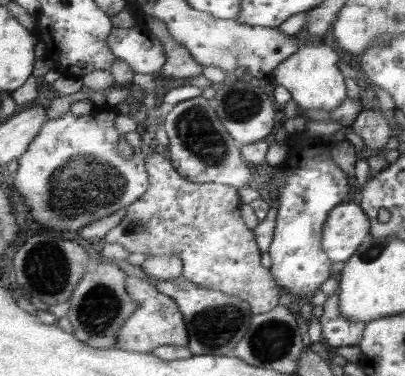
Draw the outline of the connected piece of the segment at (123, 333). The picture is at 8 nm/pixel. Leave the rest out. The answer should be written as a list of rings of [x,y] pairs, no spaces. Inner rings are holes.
[[[128,275],[126,283],[129,294],[138,302],[138,306],[133,316],[127,319],[127,324],[120,329],[117,348],[151,353],[159,346],[189,346],[190,329],[177,302],[145,279]]]

